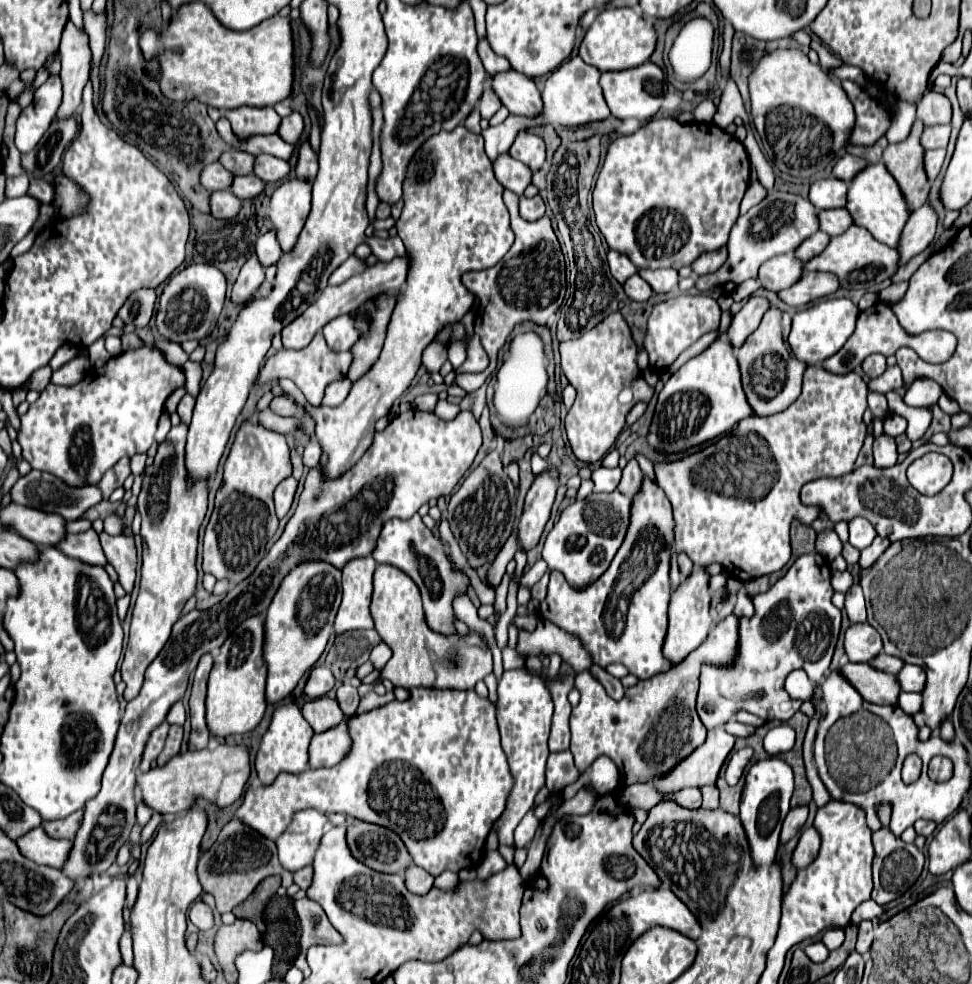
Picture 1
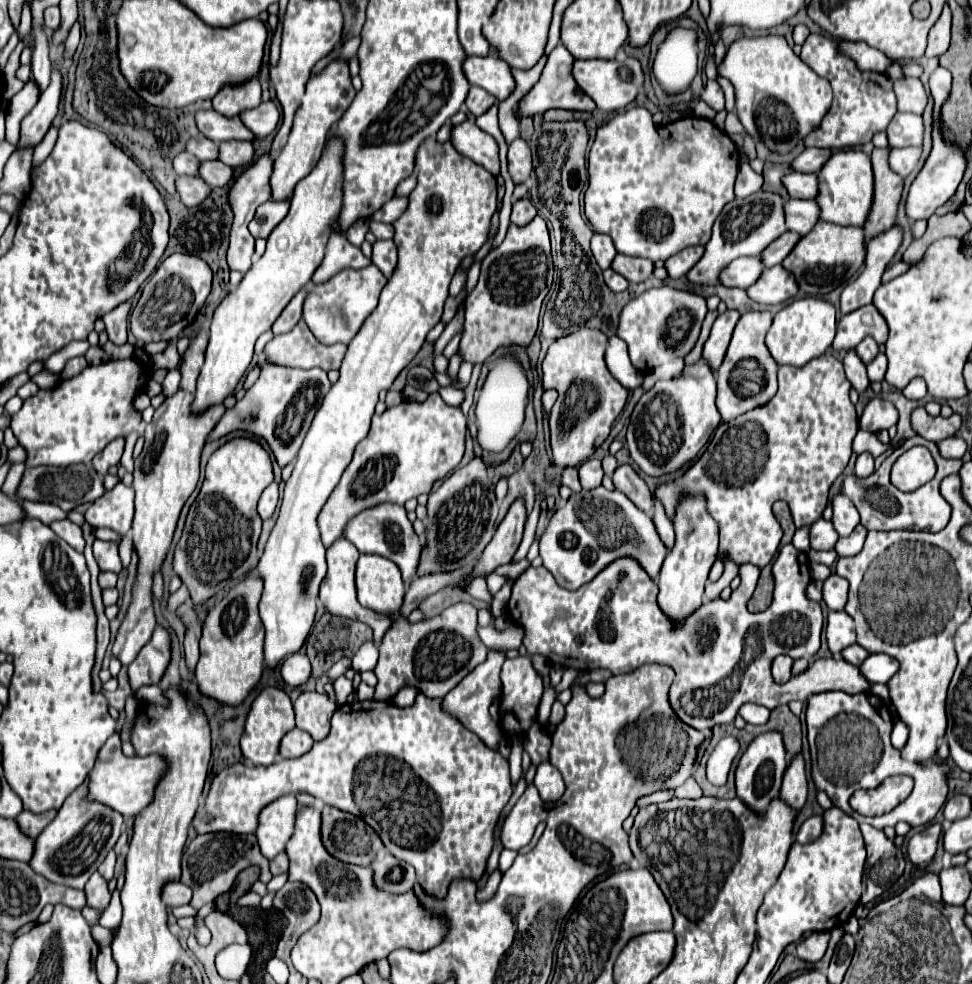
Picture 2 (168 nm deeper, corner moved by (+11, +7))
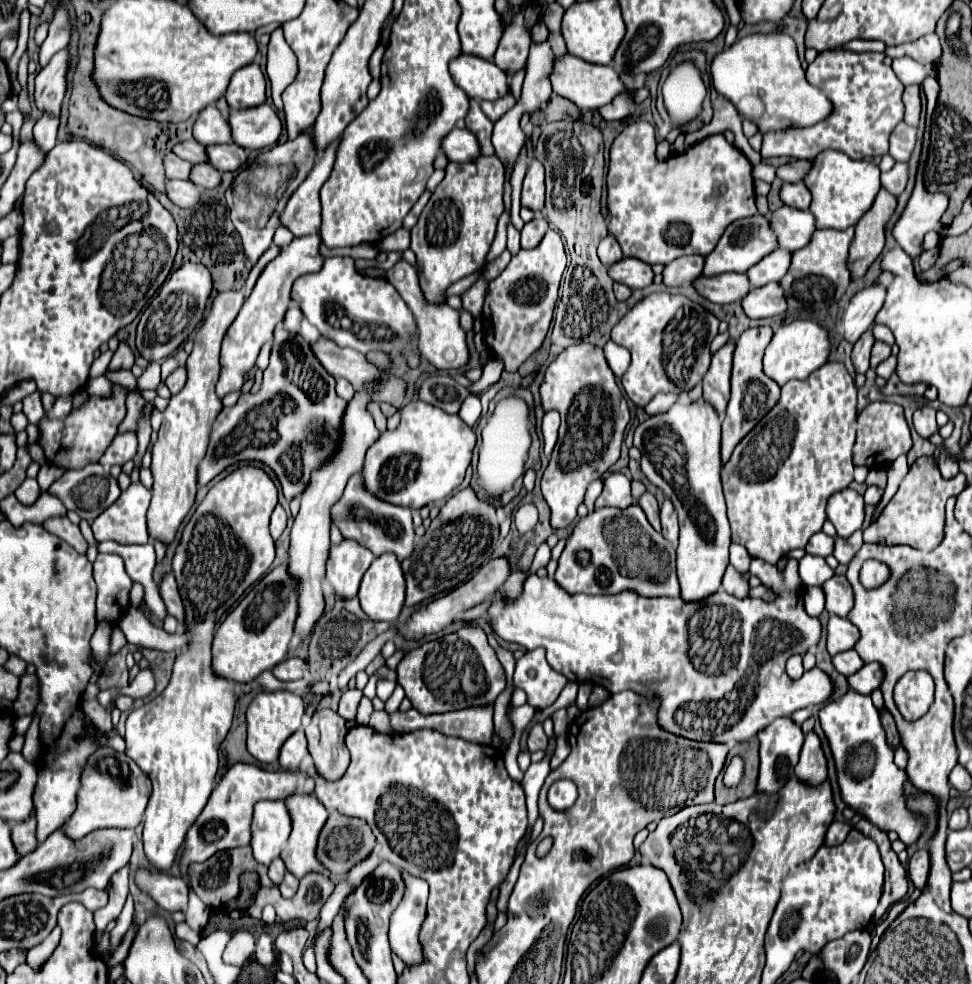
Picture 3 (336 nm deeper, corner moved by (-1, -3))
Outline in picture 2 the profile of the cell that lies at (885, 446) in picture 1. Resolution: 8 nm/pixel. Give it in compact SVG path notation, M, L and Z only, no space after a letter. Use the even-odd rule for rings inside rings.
M868 452L860 454L858 460L856 460L856 470L854 470L854 474L856 474L858 478L866 478L866 476L870 476L872 472L874 472L874 458L872 458Z

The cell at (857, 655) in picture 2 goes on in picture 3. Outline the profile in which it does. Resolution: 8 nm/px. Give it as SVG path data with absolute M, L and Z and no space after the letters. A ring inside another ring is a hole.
M848 650L848 652L844 652L844 654L836 654L836 656L832 656L832 662L834 662L834 666L836 666L836 670L838 672L842 672L844 676L852 676L852 674L856 674L856 670L858 668L862 668L864 666L864 662L862 662L862 658L858 658L858 654L854 652L854 650Z

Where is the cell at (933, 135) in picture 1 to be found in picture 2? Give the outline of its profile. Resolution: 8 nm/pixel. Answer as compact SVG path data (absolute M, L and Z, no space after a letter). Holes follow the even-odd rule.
M898 112L886 128L890 148L920 146L922 144L922 132L924 132L922 118L916 114L902 114L902 112Z

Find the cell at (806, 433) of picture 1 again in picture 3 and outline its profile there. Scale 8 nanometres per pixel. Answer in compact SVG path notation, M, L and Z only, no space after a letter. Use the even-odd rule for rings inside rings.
M828 362L820 370L812 372L810 378L806 378L806 380L792 380L792 382L782 386L780 402L756 424L756 428L752 432L748 432L744 436L744 440L734 448L730 460L722 466L722 488L724 488L726 506L728 506L728 514L730 514L732 542L734 544L744 546L752 558L760 558L760 560L770 562L770 564L776 564L790 550L806 548L806 544L812 538L812 534L820 532L822 524L826 522L826 504L828 504L828 498L832 494L848 488L854 482L854 464L852 464L852 458L854 458L854 440L856 440L856 414L858 414L858 402L856 402L854 378L848 374L844 364L840 364L840 362Z

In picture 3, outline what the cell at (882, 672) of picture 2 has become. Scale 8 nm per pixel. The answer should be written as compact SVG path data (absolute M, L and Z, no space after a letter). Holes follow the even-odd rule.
M870 662L856 674L848 676L850 686L860 694L872 694L882 680L884 680L884 668L878 662Z

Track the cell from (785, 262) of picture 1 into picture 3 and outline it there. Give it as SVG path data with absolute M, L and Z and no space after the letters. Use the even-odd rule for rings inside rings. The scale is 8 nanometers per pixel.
M734 272L718 274L712 278L700 276L700 278L696 278L694 286L704 298L708 298L710 302L716 302L716 304L742 302L744 294L748 294L748 290L752 288L746 274L734 274Z

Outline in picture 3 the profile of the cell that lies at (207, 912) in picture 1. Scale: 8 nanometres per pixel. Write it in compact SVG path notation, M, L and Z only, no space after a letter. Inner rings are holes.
M138 870L136 884L146 890L154 902L166 912L182 912L188 906L188 884L182 878L162 874L156 870Z

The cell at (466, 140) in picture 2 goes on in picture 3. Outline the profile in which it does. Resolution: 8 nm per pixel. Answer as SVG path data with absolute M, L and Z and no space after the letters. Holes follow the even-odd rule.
M454 128L446 138L442 140L442 152L452 162L474 162L482 156L478 138L470 130L458 130Z

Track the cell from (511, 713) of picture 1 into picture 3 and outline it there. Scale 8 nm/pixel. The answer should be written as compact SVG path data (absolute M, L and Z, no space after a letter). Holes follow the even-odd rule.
M540 648L526 652L516 662L514 686L526 692L528 704L532 708L548 708L550 704L554 704L566 682L566 676L550 668L544 658L544 650Z

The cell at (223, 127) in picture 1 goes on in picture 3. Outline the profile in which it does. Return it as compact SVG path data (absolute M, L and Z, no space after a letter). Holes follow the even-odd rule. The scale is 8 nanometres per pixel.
M208 106L198 114L194 124L194 138L204 144L232 144L232 132L228 120L218 112L216 106Z

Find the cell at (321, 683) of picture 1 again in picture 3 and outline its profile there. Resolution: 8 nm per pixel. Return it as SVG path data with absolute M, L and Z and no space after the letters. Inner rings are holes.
M300 658L284 660L284 662L280 662L280 664L272 670L272 674L274 674L278 680L282 680L282 682L300 680L300 678L306 676L306 672L308 672L308 664L306 664L304 660L300 660Z

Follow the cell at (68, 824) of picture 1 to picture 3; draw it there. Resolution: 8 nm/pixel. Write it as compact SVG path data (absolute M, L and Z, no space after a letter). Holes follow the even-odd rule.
M28 818L24 822L18 822L12 828L12 842L20 854L30 854L36 850L36 818Z

